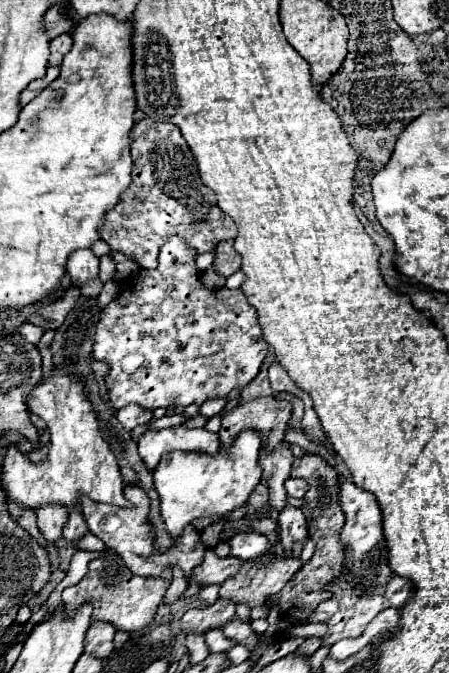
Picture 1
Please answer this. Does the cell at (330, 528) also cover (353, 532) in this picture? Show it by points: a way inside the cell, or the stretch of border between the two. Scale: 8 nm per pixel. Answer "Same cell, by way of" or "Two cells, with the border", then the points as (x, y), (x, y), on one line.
Two cells, with the border (331, 584), (336, 579), (343, 577), (343, 568), (345, 568), (345, 543), (340, 537), (344, 528), (345, 515), (338, 501), (339, 477)

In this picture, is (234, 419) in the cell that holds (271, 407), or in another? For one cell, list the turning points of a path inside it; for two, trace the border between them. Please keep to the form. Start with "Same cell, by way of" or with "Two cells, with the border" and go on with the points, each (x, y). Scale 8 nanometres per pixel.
Same cell, by way of (270, 406), (259, 410)

